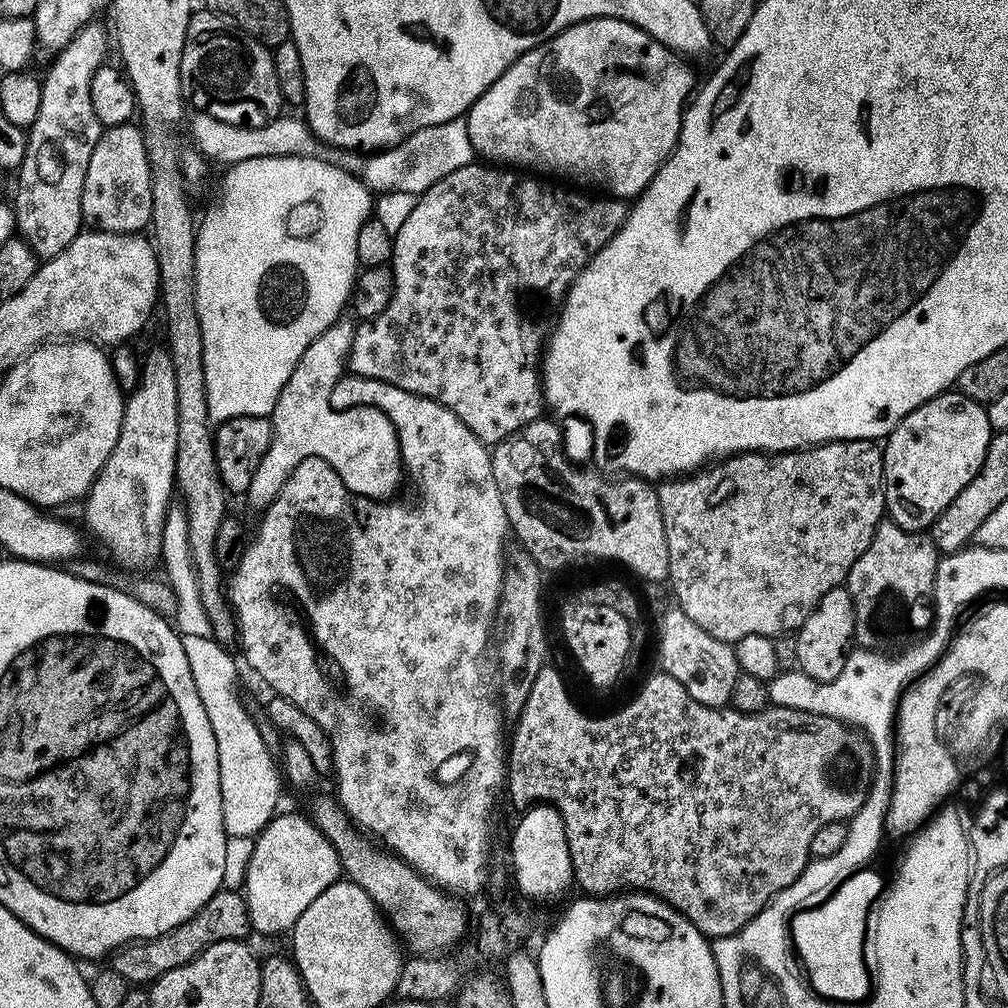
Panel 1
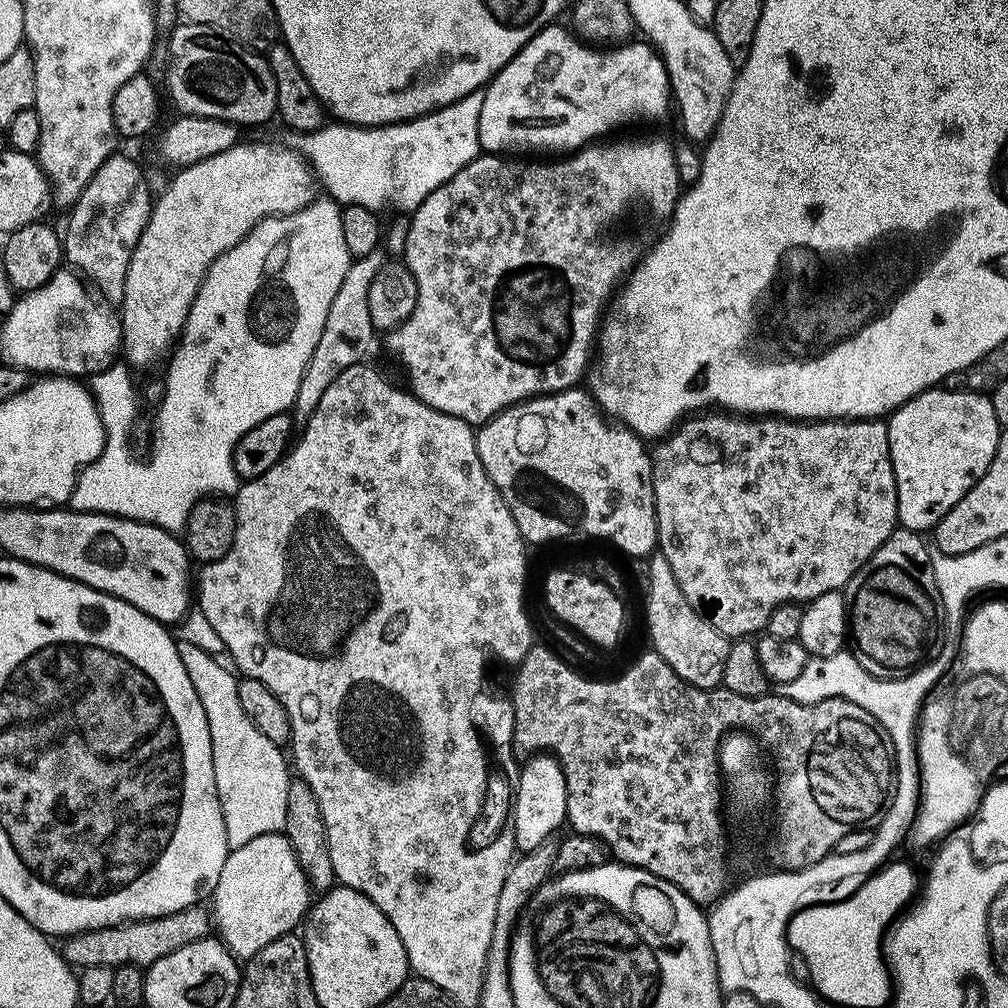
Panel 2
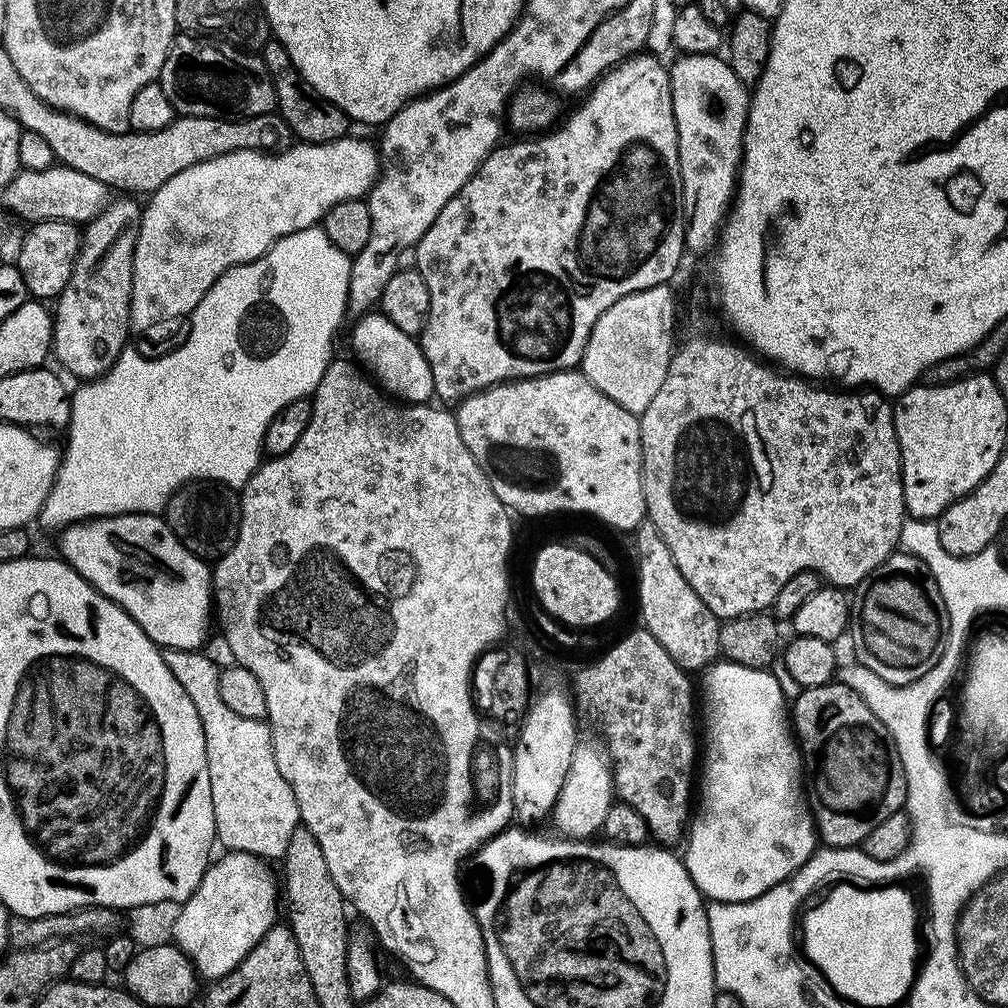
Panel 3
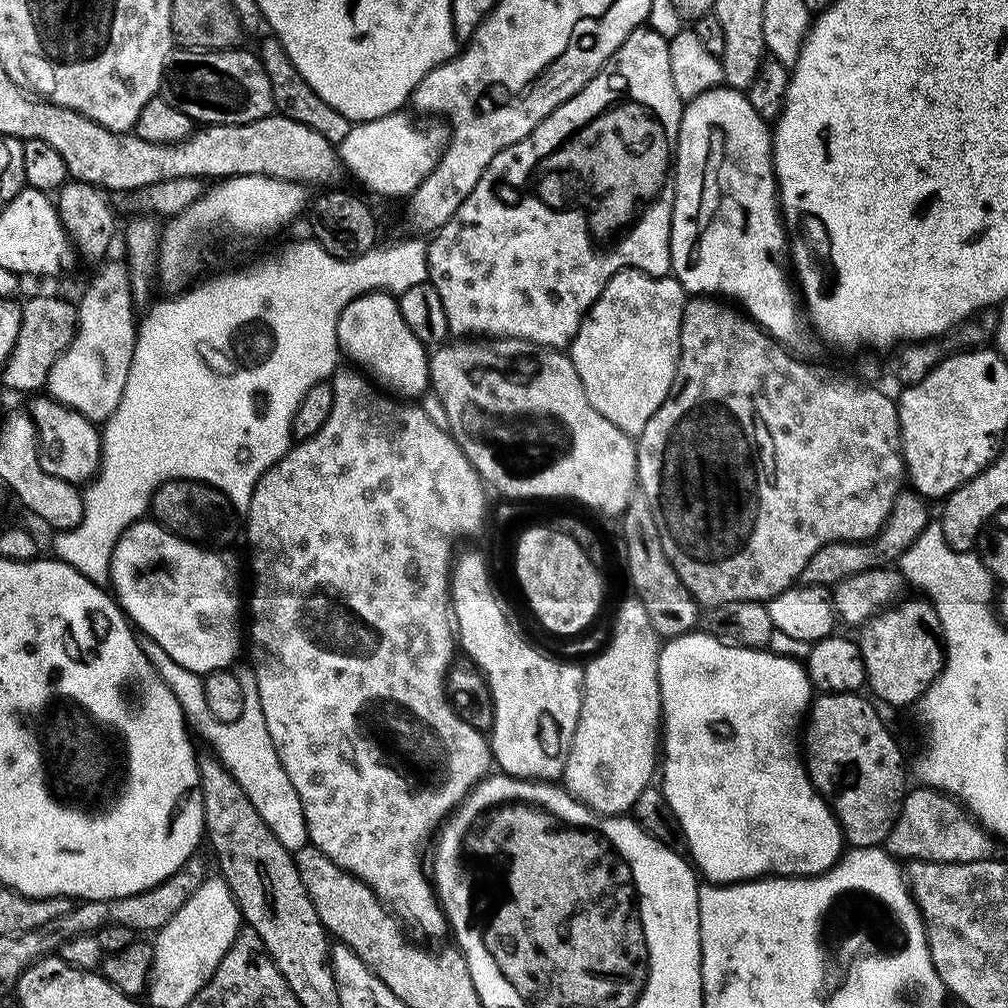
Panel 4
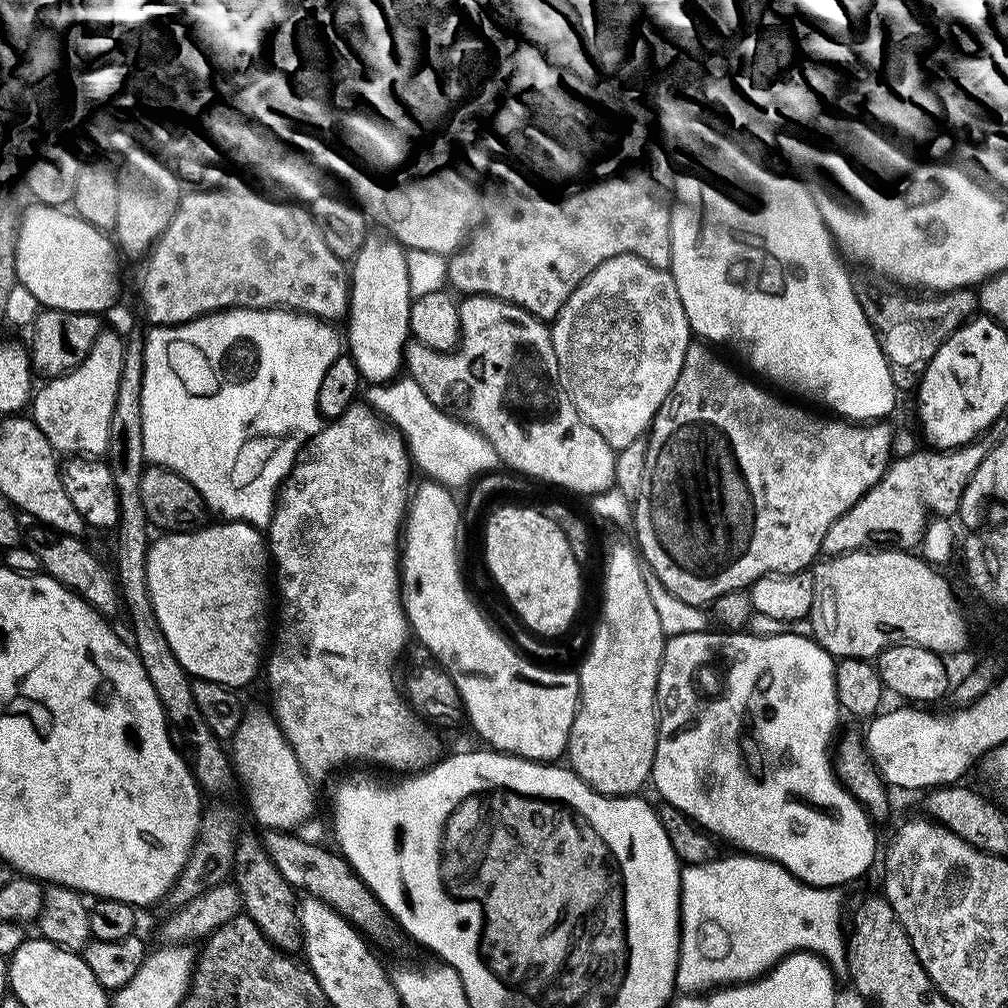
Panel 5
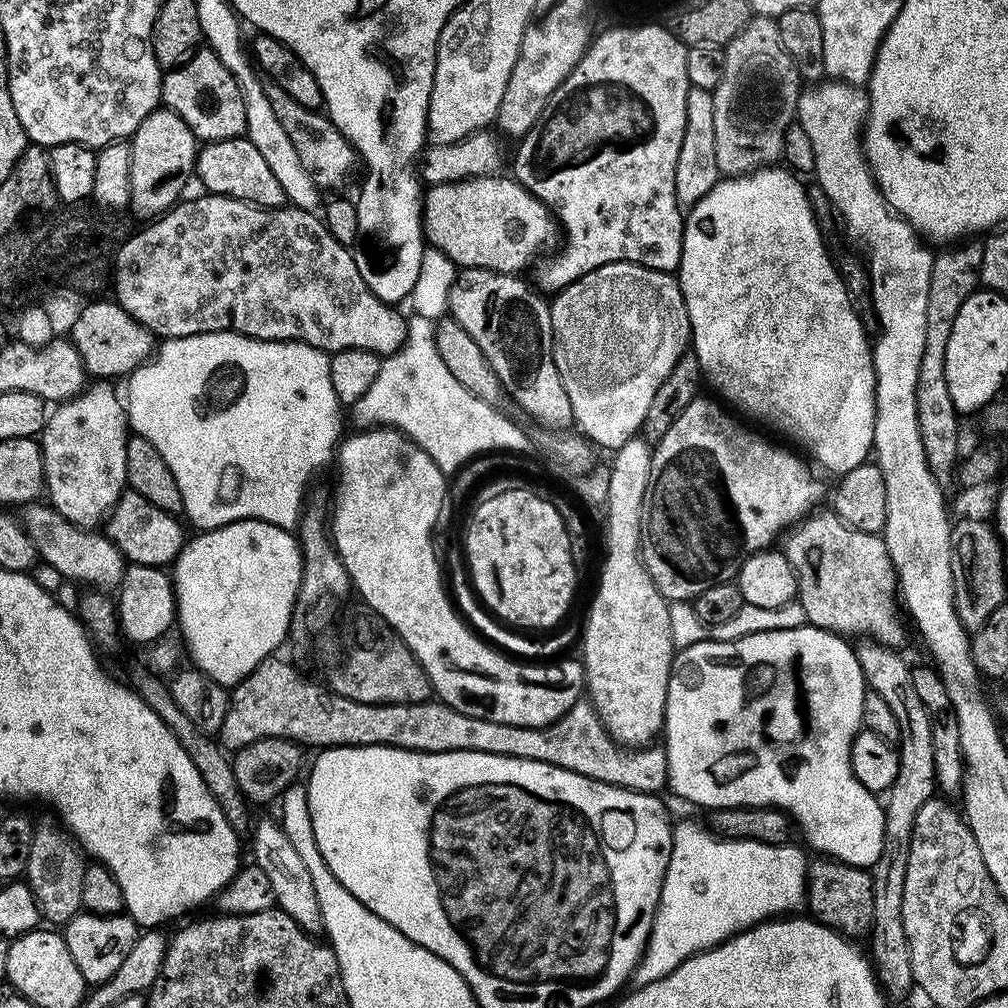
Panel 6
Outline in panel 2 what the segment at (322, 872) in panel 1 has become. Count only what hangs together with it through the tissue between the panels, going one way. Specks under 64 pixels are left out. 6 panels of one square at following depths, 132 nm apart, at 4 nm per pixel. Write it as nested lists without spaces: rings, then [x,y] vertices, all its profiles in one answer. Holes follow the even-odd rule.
[[[278,832],[262,834],[262,838],[253,838],[251,842],[246,842],[246,846],[238,846],[228,853],[222,874],[218,874],[216,888],[210,894],[210,911],[215,931],[233,956],[247,962],[254,954],[258,954],[258,950],[262,950],[262,946],[270,946],[274,938],[289,935],[295,929],[292,927],[296,923],[297,927],[305,919],[310,908],[308,892],[310,893],[308,876],[286,836]]]

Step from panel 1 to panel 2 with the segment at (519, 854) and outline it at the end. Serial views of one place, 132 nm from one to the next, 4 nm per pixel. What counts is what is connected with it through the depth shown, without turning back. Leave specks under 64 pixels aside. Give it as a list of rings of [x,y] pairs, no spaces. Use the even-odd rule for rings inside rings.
[[[537,754],[523,761],[518,772],[516,782],[516,798],[512,806],[514,818],[514,838],[517,849],[521,853],[532,852],[538,846],[549,843],[552,835],[561,827],[565,827],[568,818],[568,791],[566,790],[566,778],[562,774],[562,766],[551,754]]]

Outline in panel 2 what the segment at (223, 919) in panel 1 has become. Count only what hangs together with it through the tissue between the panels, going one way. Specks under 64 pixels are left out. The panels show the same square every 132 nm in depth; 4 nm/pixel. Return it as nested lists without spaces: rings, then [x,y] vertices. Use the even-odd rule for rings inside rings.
[[[194,903],[186,910],[178,910],[174,914],[166,914],[153,920],[129,920],[109,928],[79,932],[63,941],[64,961],[76,970],[90,966],[106,966],[115,970],[123,964],[146,970],[154,962],[158,962],[158,958],[166,958],[166,954],[174,954],[174,950],[190,946],[190,942],[209,939],[214,928],[212,913],[207,907],[200,907],[199,903]]]

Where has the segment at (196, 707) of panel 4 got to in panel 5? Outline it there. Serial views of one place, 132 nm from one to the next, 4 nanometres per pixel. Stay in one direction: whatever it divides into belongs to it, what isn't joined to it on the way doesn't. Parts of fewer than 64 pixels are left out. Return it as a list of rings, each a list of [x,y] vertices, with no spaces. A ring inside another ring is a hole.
[[[245,715],[230,741],[230,748],[230,759],[239,779],[241,776],[248,787],[248,800],[252,803],[252,812],[261,829],[287,833],[299,829],[300,825],[313,817],[313,781],[302,770],[298,758],[294,758],[294,750],[271,715]]]

